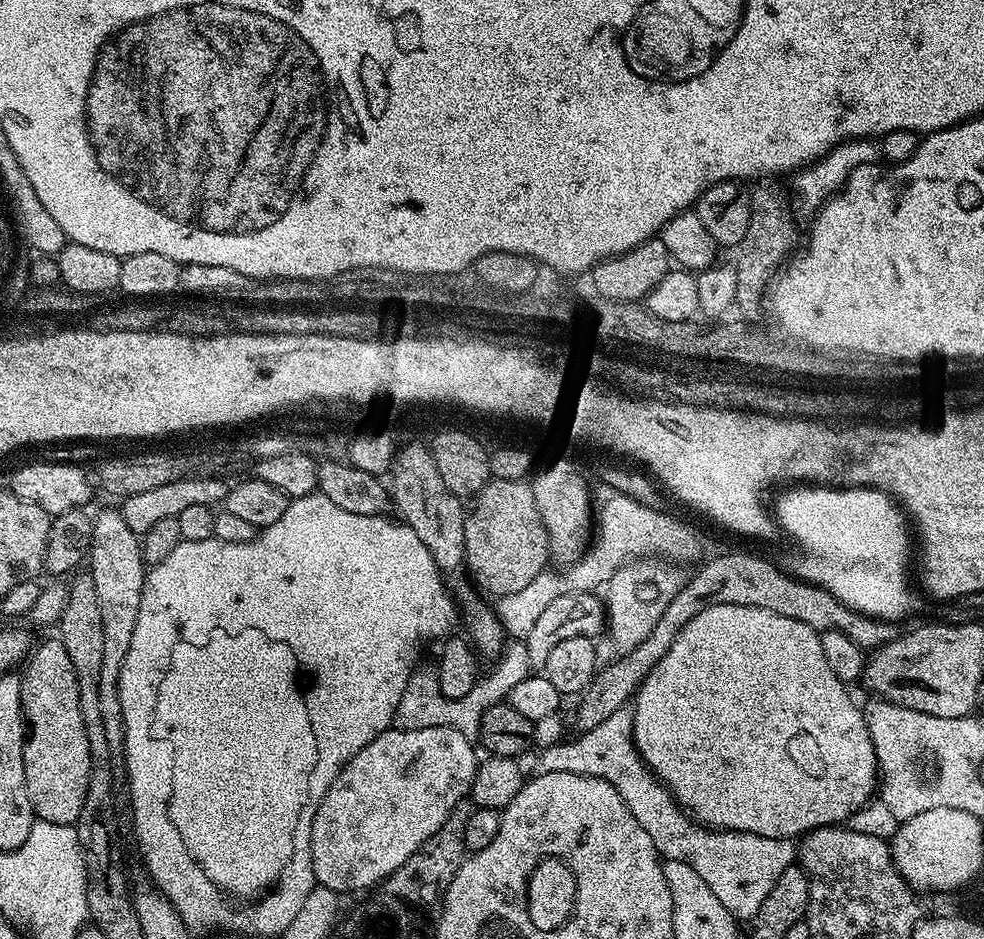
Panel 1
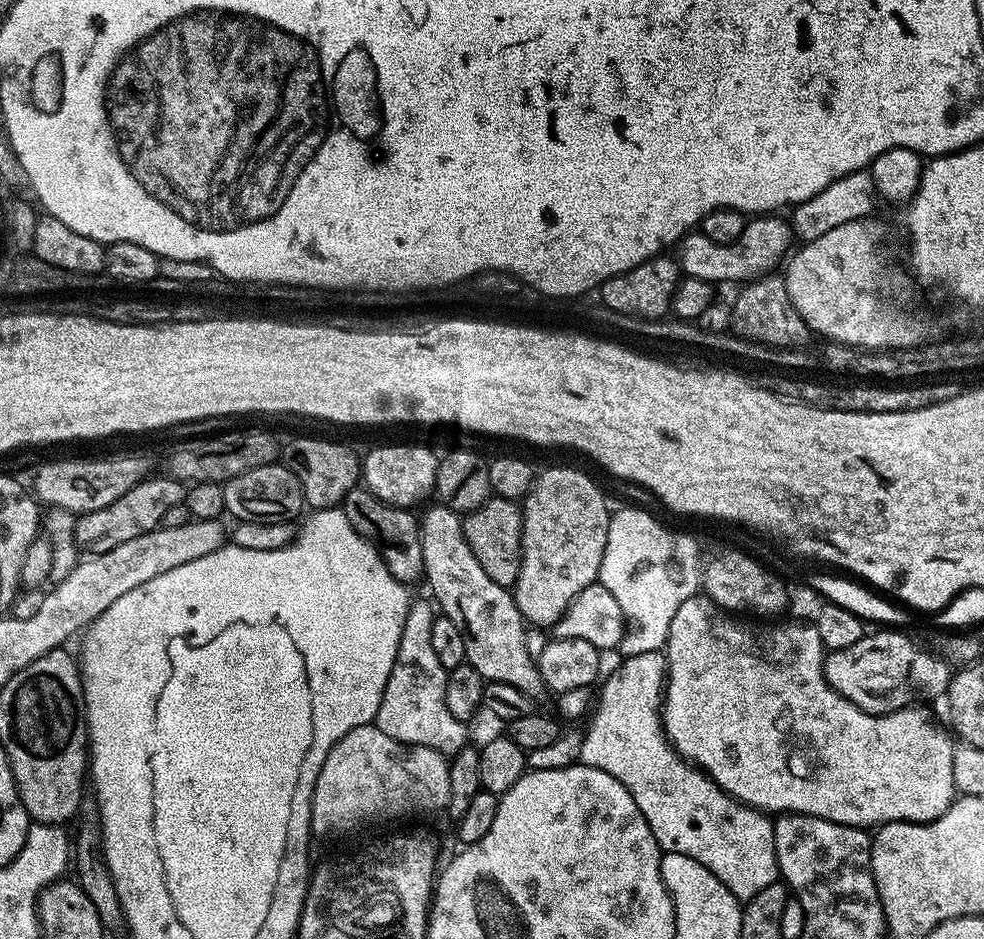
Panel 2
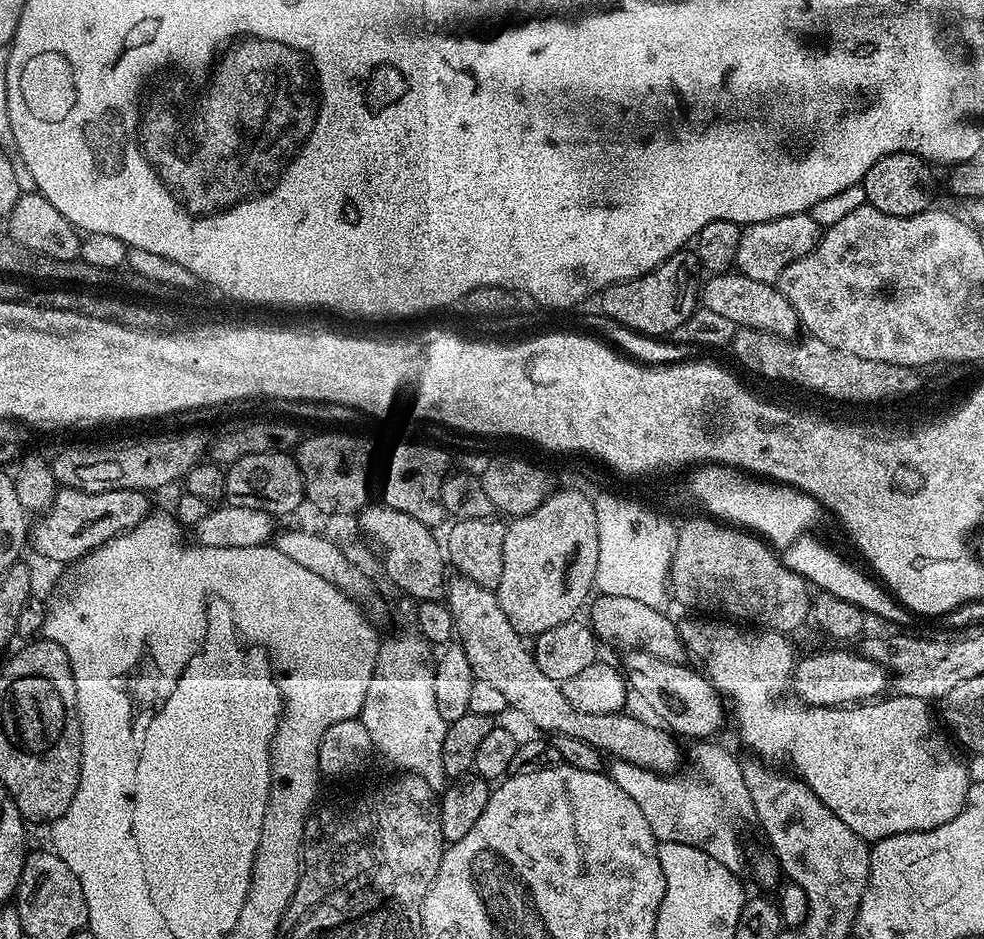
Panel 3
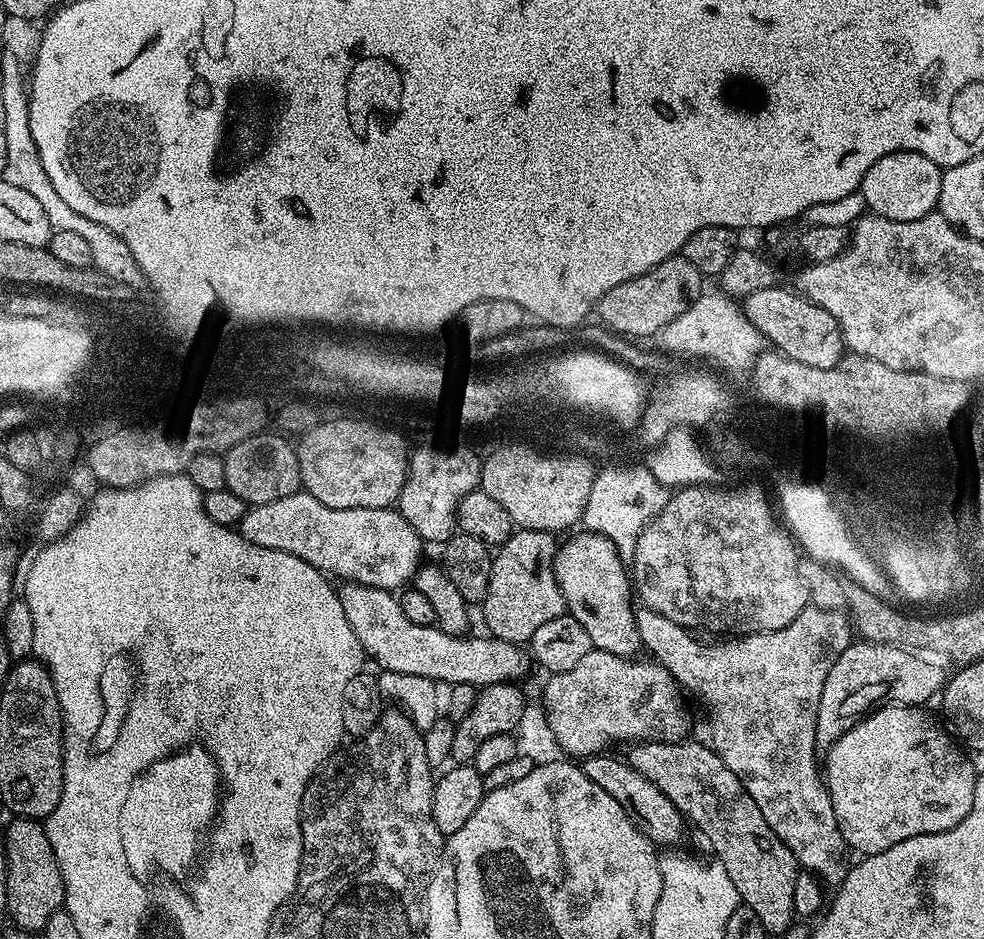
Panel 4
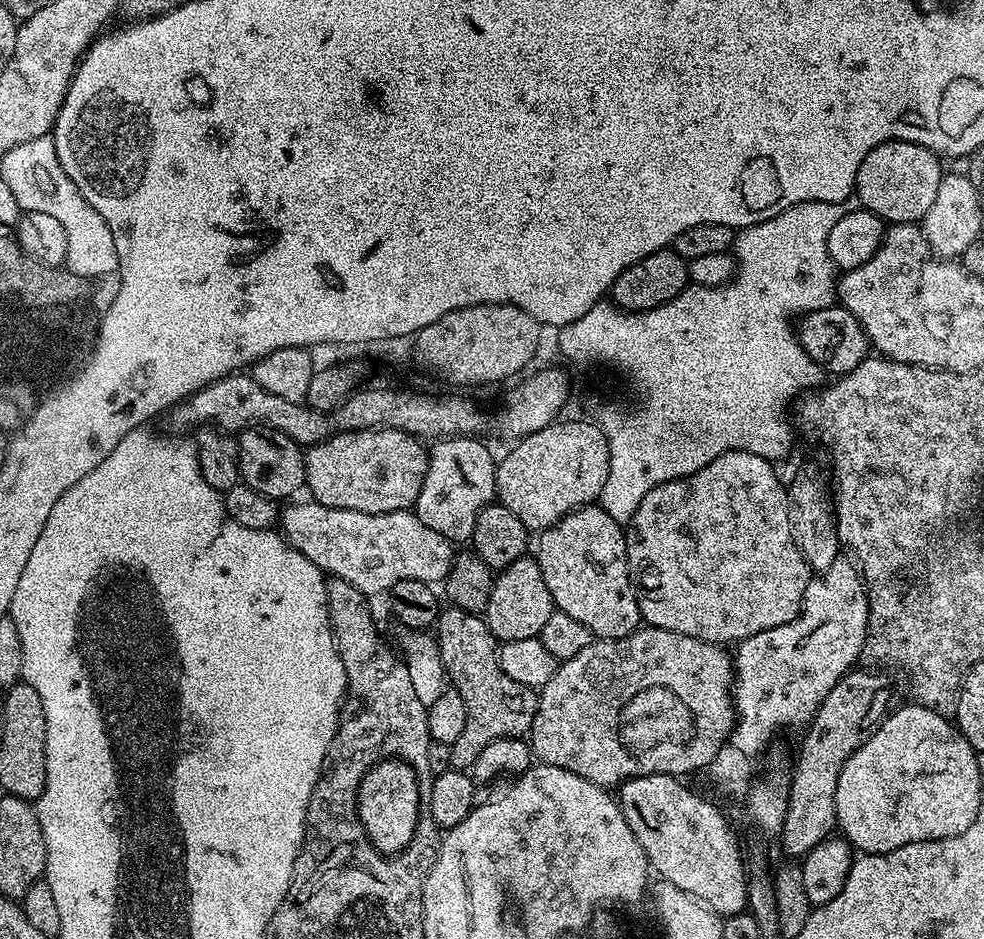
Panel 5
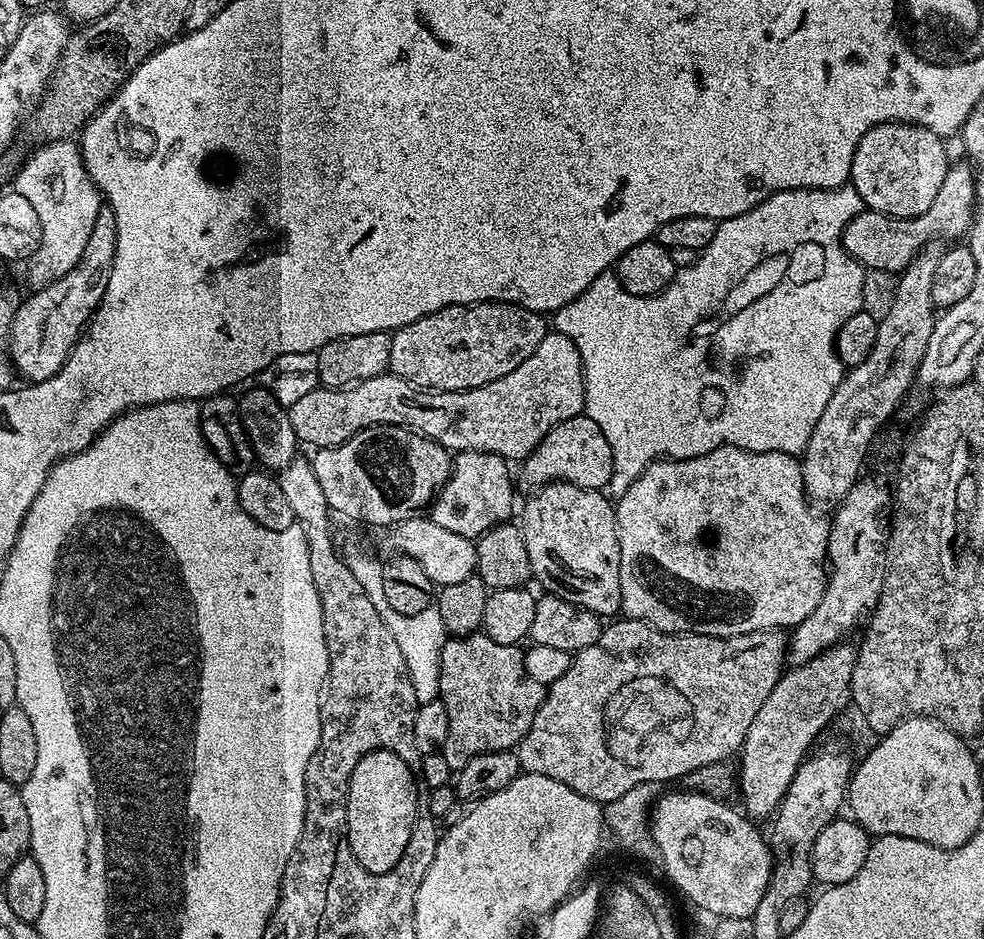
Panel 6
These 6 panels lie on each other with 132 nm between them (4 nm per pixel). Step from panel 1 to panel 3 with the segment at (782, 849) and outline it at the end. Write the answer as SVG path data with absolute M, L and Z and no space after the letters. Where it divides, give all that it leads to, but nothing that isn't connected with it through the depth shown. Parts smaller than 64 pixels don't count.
M698 740L691 745L692 749L687 749L686 756L692 759L692 772L688 772L685 776L681 774L661 774L658 772L651 772L642 766L634 766L625 760L612 760L607 765L607 775L612 777L614 782L618 782L618 786L622 786L622 790L626 790L626 794L630 794L630 798L634 798L634 803L637 804L638 810L642 810L642 815L646 817L646 822L650 822L650 830L656 836L659 842L682 842L682 846L694 846L694 850L702 850L706 854L710 854L710 858L714 858L714 862L722 862L722 866L726 866L734 874L739 873L739 868L744 864L744 848L740 845L740 823L743 820L751 821L753 819L752 803L750 802L750 792L746 790L746 780L742 778L742 764L741 761L736 761L726 749L720 744L712 744L716 742L709 742L708 740Z

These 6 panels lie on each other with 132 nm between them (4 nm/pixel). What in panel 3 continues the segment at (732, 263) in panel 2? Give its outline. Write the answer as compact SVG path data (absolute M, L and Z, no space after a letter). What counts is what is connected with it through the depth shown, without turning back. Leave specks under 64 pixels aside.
M806 212L790 214L786 218L774 218L770 222L749 224L740 234L735 271L741 272L746 278L754 278L754 282L770 284L779 281L782 270L790 266L790 262L798 262L798 258L810 254L821 235L821 221Z

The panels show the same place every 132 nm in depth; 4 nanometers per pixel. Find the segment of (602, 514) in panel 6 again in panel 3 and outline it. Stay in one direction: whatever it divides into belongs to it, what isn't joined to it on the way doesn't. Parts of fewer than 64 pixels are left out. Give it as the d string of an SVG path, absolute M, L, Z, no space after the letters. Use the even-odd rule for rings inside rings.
M832 646L829 652L816 652L813 656L801 655L792 669L791 691L796 691L795 699L812 708L842 708L860 706L865 702L883 697L890 688L890 673L885 665L866 658L859 651L843 652L843 647ZM635 650L625 651L623 656L622 672L629 689L657 716L655 719L667 731L680 738L689 736L692 742L715 737L712 735L723 726L724 716L726 720L726 701L703 671L688 668L687 663L666 662L654 658L654 654Z

